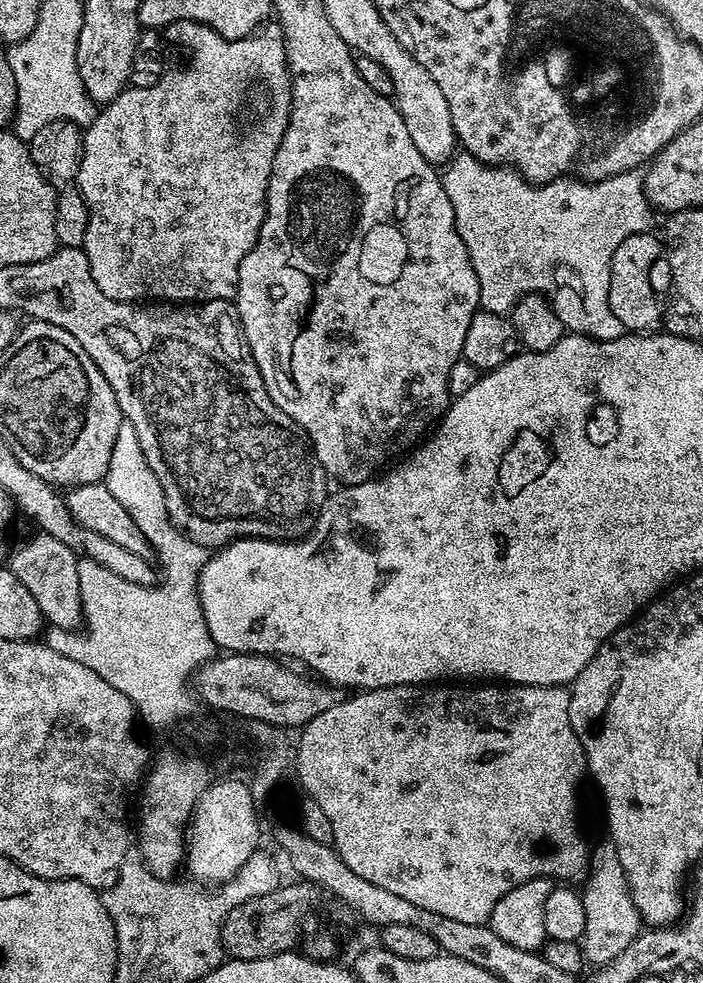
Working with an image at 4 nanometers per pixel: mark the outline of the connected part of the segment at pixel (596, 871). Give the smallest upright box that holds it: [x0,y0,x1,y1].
[582,842,642,966]

